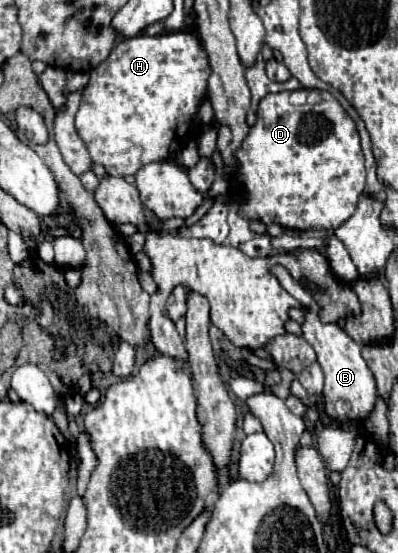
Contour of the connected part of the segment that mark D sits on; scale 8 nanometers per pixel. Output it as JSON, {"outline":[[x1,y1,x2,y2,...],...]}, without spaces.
{"outline":[[309,89,309,99,301,107,289,103,289,93,269,93,261,99,257,109,257,123,249,129,241,147,235,153,237,165,233,169,231,191,241,195,237,201,239,215,245,219,261,219,265,225,277,223,289,229,337,229,345,223,357,207,365,191,365,157,355,121,345,113,339,101,325,91]]}

